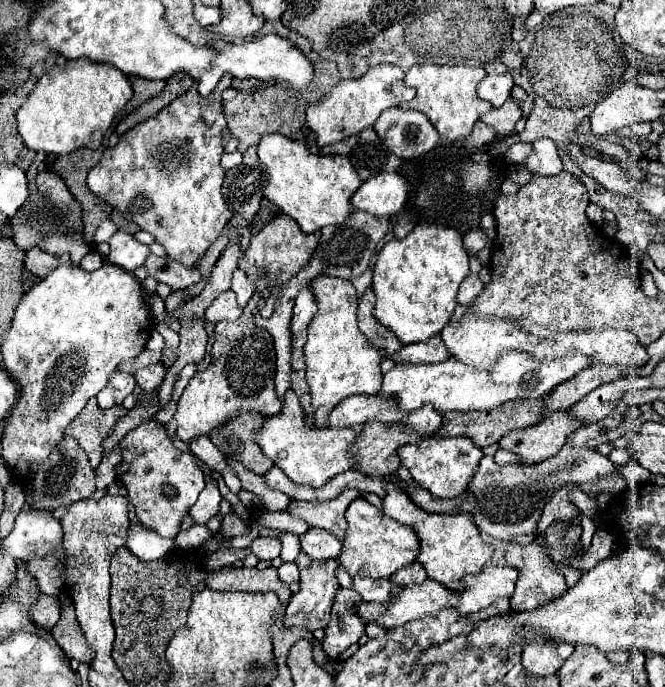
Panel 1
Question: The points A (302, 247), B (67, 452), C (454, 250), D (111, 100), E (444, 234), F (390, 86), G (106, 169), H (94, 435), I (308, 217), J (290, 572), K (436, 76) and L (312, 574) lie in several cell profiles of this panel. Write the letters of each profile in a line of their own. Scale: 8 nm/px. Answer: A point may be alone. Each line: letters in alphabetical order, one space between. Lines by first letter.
A
B
C E
D
F
G
H
I
J
K
L

